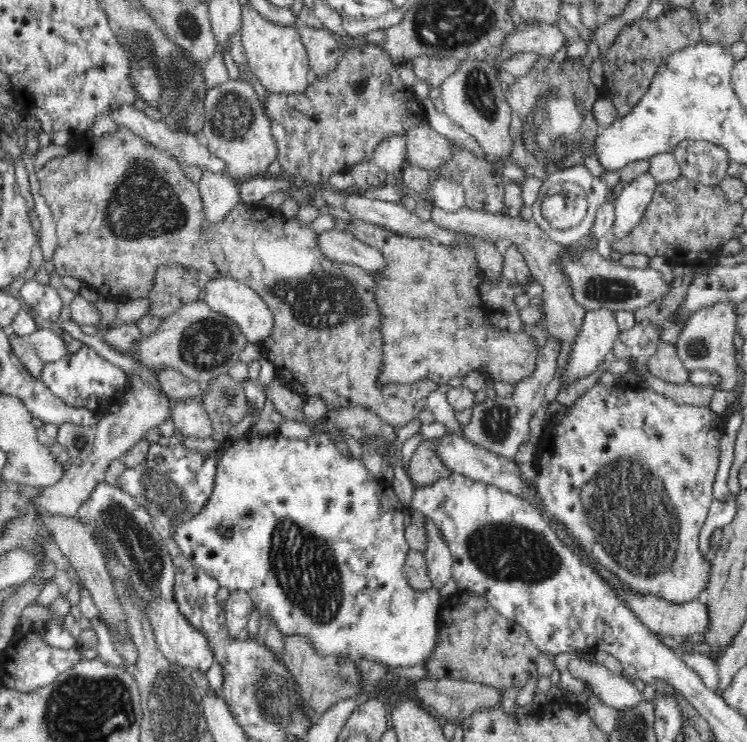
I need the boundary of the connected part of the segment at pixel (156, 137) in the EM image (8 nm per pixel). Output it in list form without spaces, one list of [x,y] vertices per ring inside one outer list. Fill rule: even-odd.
[[[122,104],[122,106],[118,106],[118,108],[112,108],[112,110],[108,112],[108,115],[110,115],[119,126],[129,128],[131,132],[143,138],[148,144],[166,151],[180,164],[206,167],[206,169],[211,172],[218,174],[224,174],[225,172],[226,162],[208,150],[203,135],[196,137],[188,133],[176,133],[176,131],[172,131],[170,127],[166,126],[166,123],[162,122],[162,120],[153,120],[151,117],[148,117],[144,111],[140,111],[140,109],[132,106],[132,104]]]

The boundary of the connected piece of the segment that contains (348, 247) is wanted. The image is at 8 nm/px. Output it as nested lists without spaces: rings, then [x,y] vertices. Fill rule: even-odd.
[[[337,229],[320,234],[320,246],[326,257],[337,263],[353,263],[378,276],[386,268],[386,258],[378,249],[358,240],[352,233]]]

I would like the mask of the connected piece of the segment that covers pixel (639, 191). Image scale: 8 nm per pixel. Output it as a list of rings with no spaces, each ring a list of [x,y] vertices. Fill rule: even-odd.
[[[646,171],[632,182],[618,188],[614,202],[614,224],[611,239],[622,239],[643,217],[647,206],[654,196],[658,182],[652,173]]]

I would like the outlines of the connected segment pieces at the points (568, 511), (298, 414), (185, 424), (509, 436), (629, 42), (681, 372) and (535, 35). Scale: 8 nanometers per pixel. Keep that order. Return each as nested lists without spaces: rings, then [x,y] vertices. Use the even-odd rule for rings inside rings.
[[[629,371],[622,375],[619,382],[613,386],[597,382],[574,401],[558,424],[550,424],[546,428],[544,438],[540,439],[540,444],[537,444],[538,448],[536,448],[536,460],[538,460],[536,494],[540,496],[540,502],[548,512],[546,516],[550,520],[556,520],[558,524],[564,524],[566,533],[577,542],[577,546],[591,558],[595,558],[600,567],[604,567],[614,575],[614,578],[621,582],[621,586],[643,596],[663,598],[673,604],[703,599],[703,593],[709,586],[713,566],[712,561],[703,560],[698,542],[712,502],[715,476],[720,464],[722,432],[726,428],[725,418],[714,413],[709,406],[677,403],[666,395],[648,388],[645,382],[641,381],[636,386],[629,386],[625,382],[625,377],[629,377],[628,375],[632,373],[633,371]]]
[[[278,378],[264,387],[267,398],[276,404],[276,409],[286,420],[299,421],[306,424],[302,414],[304,399]]]
[[[193,398],[184,401],[175,401],[172,406],[175,429],[184,437],[207,439],[213,436],[213,425],[207,410],[204,408],[206,398]]]
[[[552,337],[548,338],[546,345],[539,350],[536,358],[536,370],[529,377],[520,379],[513,387],[511,396],[500,398],[486,397],[481,403],[476,403],[471,409],[471,419],[461,429],[461,436],[469,442],[478,445],[479,448],[489,450],[498,457],[514,460],[521,444],[527,444],[530,431],[530,420],[535,413],[541,412],[541,404],[545,396],[545,388],[557,372],[558,354],[560,344]]]
[[[676,8],[672,14],[664,14],[664,26],[660,28],[660,16],[656,20],[638,20],[622,28],[616,42],[600,56],[606,72],[606,95],[616,107],[617,118],[632,112],[634,106],[648,92],[654,74],[666,58],[685,46],[702,41],[700,23],[688,8]]]
[[[660,343],[658,351],[645,360],[648,371],[662,380],[677,385],[688,383],[689,371],[682,366],[674,343]]]
[[[525,21],[518,25],[502,44],[500,58],[509,59],[514,55],[534,52],[542,58],[554,56],[566,42],[566,37],[557,24],[534,24]]]

